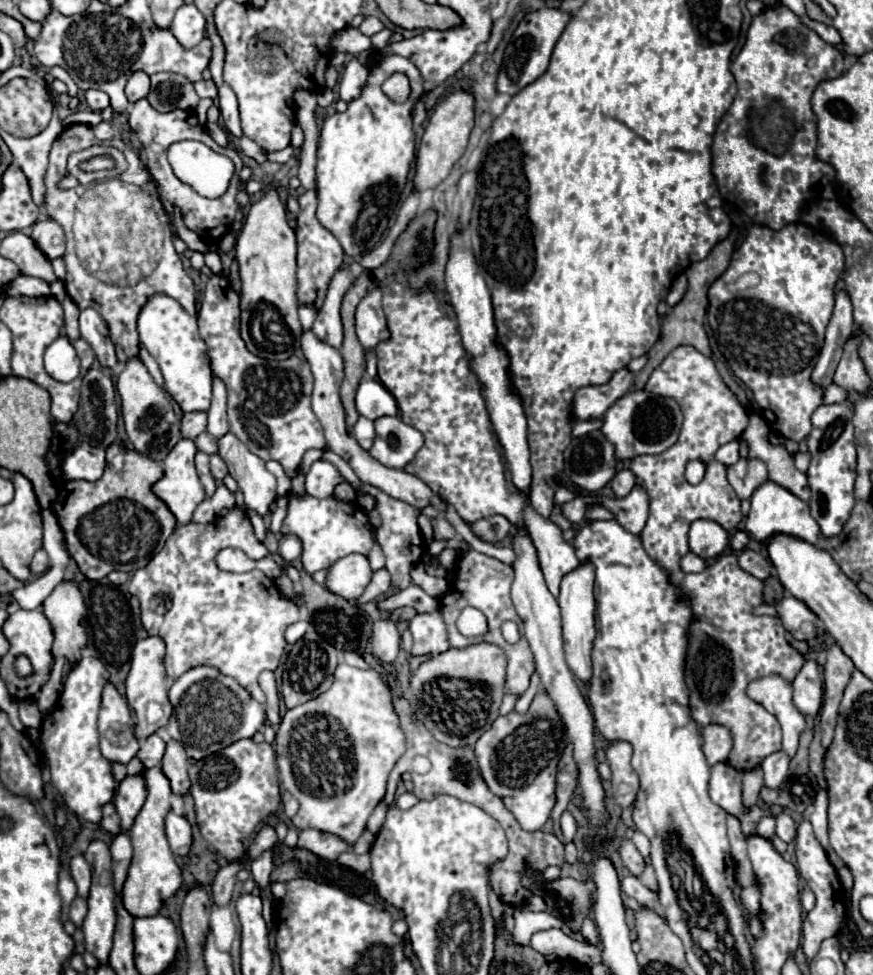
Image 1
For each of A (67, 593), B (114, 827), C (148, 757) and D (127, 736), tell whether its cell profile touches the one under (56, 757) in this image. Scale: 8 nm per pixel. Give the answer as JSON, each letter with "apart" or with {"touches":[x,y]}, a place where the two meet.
{"A":{"touches":[76,662]},"B":{"touches":[102,811]},"C":"apart","D":{"touches":[97,727]}}

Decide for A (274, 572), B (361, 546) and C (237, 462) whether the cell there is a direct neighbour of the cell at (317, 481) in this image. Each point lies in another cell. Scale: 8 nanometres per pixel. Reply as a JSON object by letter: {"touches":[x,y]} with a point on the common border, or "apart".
{"A":"apart","B":{"touches":[318,497]},"C":"apart"}

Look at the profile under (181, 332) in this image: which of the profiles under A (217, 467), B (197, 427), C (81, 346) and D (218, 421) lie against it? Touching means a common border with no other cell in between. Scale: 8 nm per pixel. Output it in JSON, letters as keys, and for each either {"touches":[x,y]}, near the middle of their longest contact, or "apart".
{"A":"apart","B":{"touches":[194,411]},"C":"apart","D":{"touches":[212,393]}}

